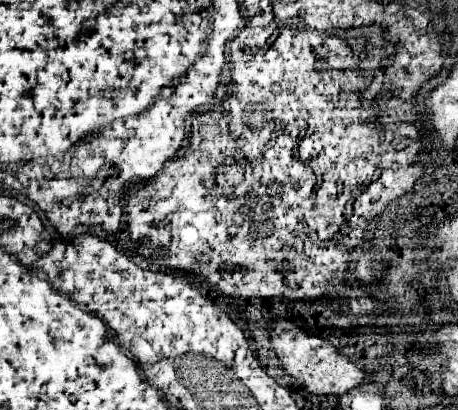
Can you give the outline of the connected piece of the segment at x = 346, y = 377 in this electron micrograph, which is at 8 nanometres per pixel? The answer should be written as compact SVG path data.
M280 319L280 322L272 324L272 348L276 350L286 372L314 394L344 394L364 380L370 380L364 370L346 360L346 356L338 354L330 342L307 333L292 320Z

